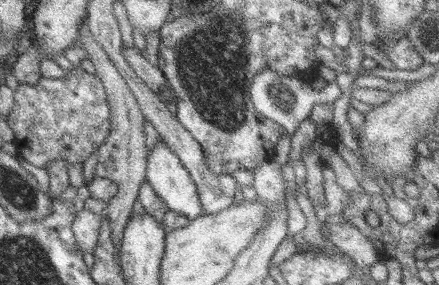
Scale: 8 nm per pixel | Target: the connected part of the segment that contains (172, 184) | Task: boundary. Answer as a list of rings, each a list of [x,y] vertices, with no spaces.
[[[160,138],[154,144],[154,148],[147,151],[145,181],[152,187],[152,191],[156,193],[156,196],[164,202],[167,210],[184,215],[184,218],[188,218],[188,221],[200,216],[202,209],[200,209],[194,182],[192,182],[192,179],[188,176],[188,172],[180,164],[180,160],[170,152],[168,146]]]

